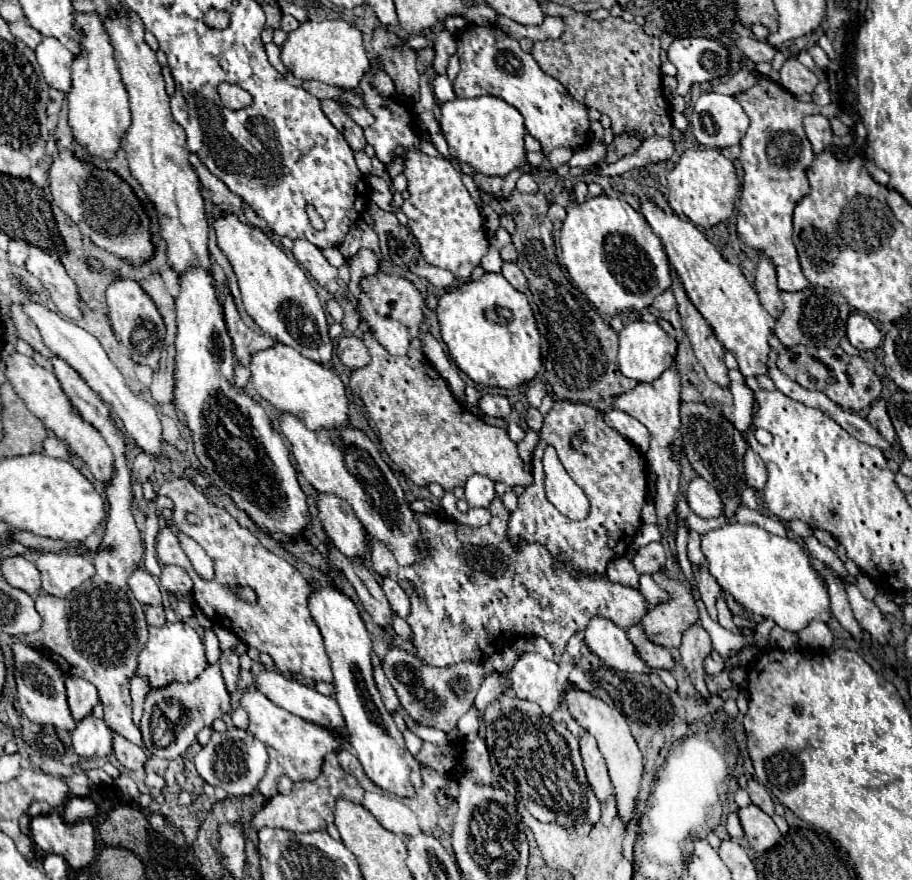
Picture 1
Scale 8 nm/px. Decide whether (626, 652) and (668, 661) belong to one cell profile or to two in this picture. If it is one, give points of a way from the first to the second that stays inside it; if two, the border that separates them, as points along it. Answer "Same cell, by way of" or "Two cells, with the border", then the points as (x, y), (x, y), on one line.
Two cells, with the border (627, 631), (628, 638), (636, 646), (637, 655), (640, 655), (641, 659), (644, 659), (644, 662), (649, 667), (670, 671)

